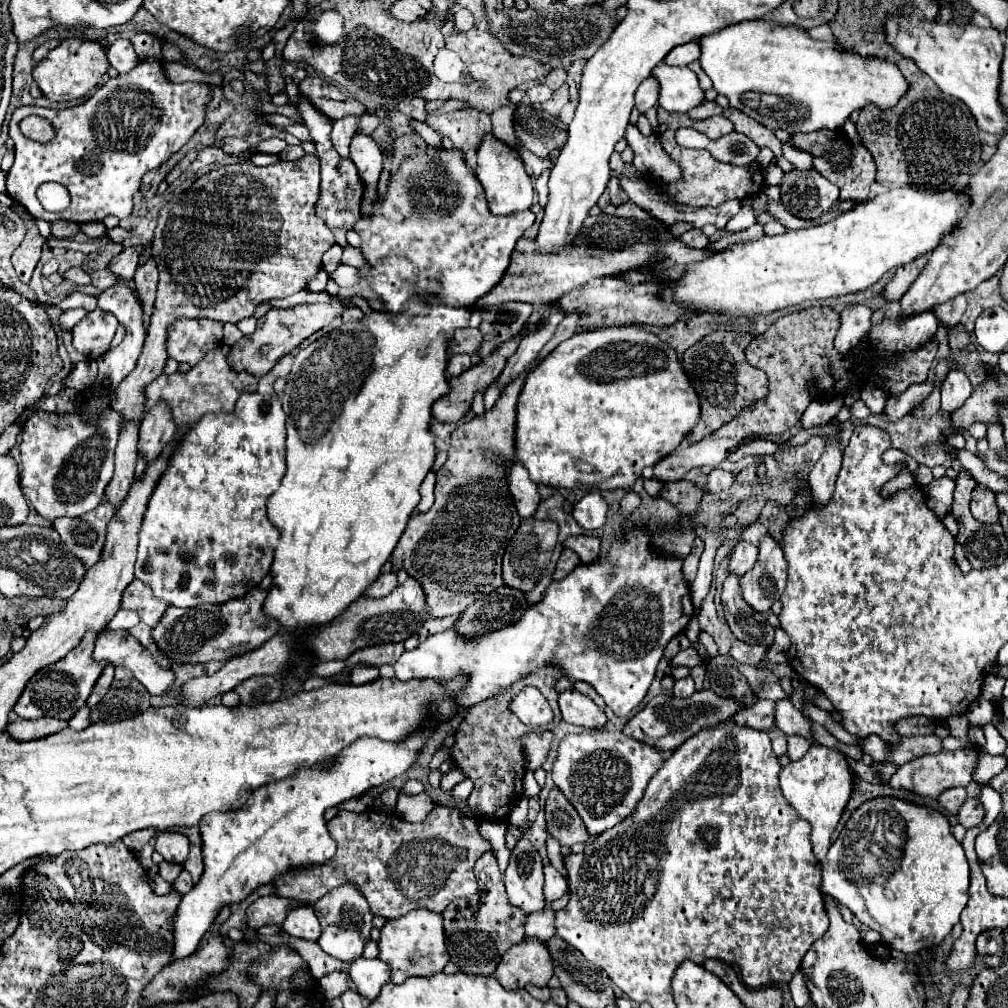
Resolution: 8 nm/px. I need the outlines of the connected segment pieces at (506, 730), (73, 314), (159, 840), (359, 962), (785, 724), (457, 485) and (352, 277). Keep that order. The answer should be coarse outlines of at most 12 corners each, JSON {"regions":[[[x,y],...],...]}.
{"regions":[[[543,665],[471,705],[451,761],[475,785],[471,813],[501,821],[523,795],[523,737],[509,709],[537,687],[561,721],[563,669]],[[69,309],[59,317],[61,331],[73,329],[85,315],[85,309]],[[159,831],[155,849],[165,861],[185,863],[187,835]],[[359,957],[349,977],[365,1001],[389,981],[389,965]],[[789,699],[777,703],[777,727],[815,743],[811,721]],[[515,405],[453,431],[391,561],[459,615],[503,585]],[[339,265],[331,273],[337,285],[353,287],[361,273],[355,267]]]}

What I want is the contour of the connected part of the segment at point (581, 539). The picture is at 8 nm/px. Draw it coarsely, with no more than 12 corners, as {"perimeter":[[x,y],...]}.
{"perimeter":[[593,535],[567,537],[563,545],[593,563],[601,541]]}

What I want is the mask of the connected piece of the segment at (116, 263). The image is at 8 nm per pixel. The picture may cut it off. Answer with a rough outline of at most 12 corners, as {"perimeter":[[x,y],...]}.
{"perimeter":[[123,249],[109,263],[113,275],[131,279],[139,265],[137,249]]}

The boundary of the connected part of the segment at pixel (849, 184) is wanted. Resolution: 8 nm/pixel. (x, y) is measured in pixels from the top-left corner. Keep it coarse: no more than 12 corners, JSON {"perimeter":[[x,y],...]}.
{"perimeter":[[853,145],[851,167],[831,169],[813,157],[815,169],[841,189],[841,199],[865,201],[877,165],[863,145]]}

